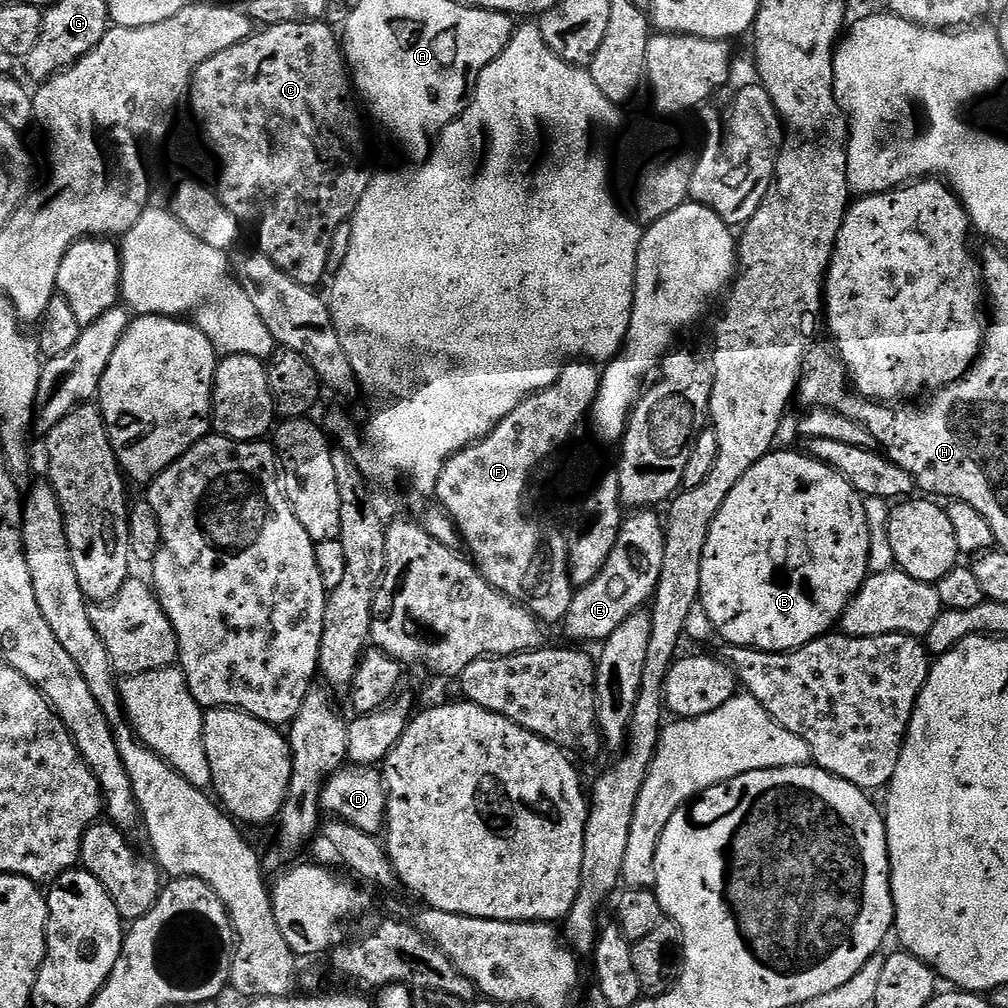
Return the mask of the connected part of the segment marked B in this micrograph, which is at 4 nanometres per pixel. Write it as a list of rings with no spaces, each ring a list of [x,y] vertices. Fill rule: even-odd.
[[[773,450],[768,455],[763,456],[754,466],[750,466],[750,470],[746,470],[746,478],[742,478],[742,482],[738,482],[738,486],[734,486],[734,490],[730,490],[730,498],[726,498],[726,502],[722,502],[722,510],[718,510],[718,518],[714,518],[714,522],[710,526],[710,534],[706,538],[706,550],[702,550],[702,582],[700,583],[700,599],[698,601],[706,610],[706,614],[710,618],[712,627],[717,637],[721,636],[728,646],[737,648],[756,648],[759,652],[792,652],[796,648],[806,646],[811,640],[818,640],[821,636],[829,631],[828,628],[832,623],[834,625],[841,619],[841,616],[847,609],[848,604],[856,596],[856,592],[863,586],[870,573],[868,571],[868,555],[870,554],[870,526],[866,518],[866,506],[864,505],[865,497],[856,492],[852,483],[850,483],[842,473],[836,472],[828,465],[812,459],[803,451],[800,452],[779,452]]]

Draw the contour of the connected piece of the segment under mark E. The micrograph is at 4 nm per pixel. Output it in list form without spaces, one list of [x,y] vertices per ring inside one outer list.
[[[636,510],[625,519],[620,528],[620,537],[618,542],[614,542],[614,550],[610,550],[610,558],[606,558],[606,566],[589,584],[583,585],[573,595],[570,602],[570,610],[566,618],[562,621],[562,629],[572,640],[577,640],[577,645],[588,646],[591,640],[603,642],[630,618],[630,614],[641,611],[651,601],[652,596],[656,593],[658,578],[662,574],[662,554],[664,553],[664,524],[656,517],[657,513],[652,510]]]

